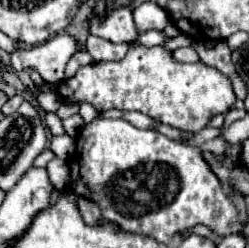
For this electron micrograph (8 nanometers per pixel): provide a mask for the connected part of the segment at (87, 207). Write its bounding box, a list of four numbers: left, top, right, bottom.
[80,198,104,224]

